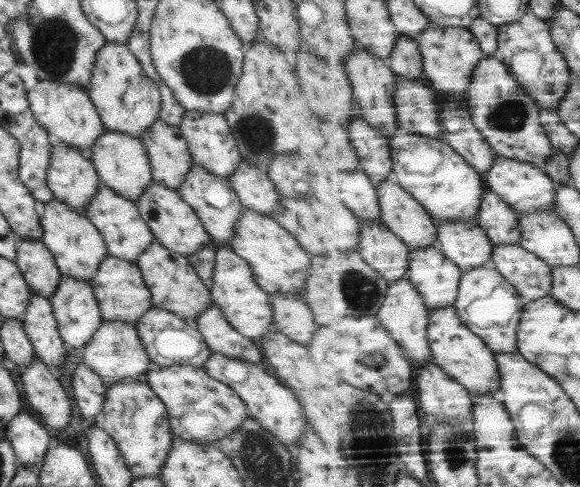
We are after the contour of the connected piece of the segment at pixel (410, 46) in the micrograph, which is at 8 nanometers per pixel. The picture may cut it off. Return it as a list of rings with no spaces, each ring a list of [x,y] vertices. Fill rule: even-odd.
[[[401,35],[397,43],[394,55],[389,59],[396,75],[404,75],[409,79],[423,79],[423,73],[426,71],[420,41]]]

